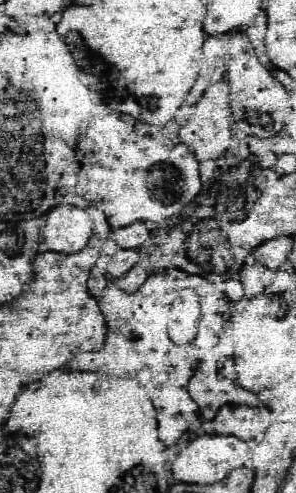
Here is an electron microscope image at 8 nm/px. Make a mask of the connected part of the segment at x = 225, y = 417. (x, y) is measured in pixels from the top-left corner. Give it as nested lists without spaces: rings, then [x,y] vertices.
[[[223,406],[211,424],[215,434],[235,436],[239,440],[251,442],[257,434],[265,432],[273,424],[273,414],[247,406]]]

